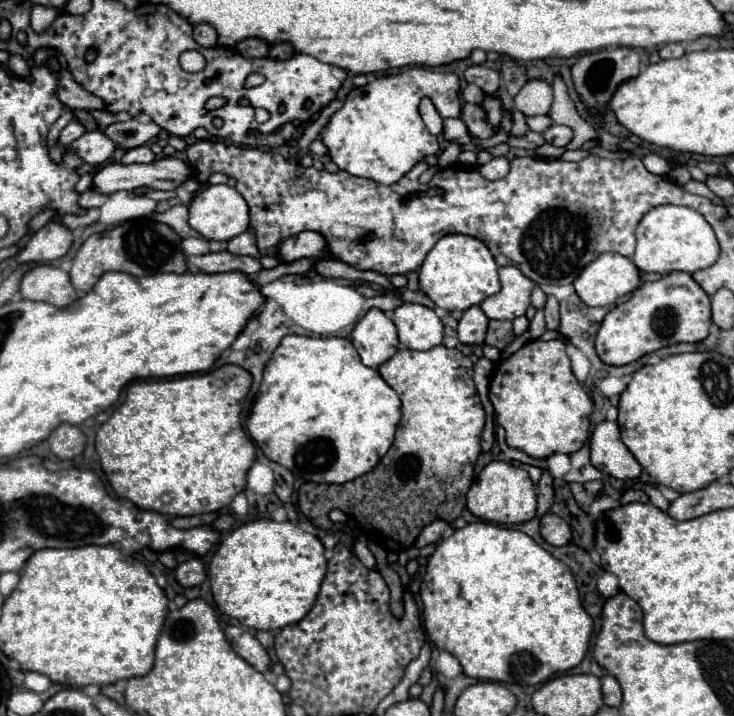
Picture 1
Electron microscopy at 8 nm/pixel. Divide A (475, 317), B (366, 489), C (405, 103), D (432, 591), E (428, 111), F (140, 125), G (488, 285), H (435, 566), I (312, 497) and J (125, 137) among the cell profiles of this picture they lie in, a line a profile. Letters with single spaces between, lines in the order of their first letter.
A
B I
C
D H
E
F J
G

